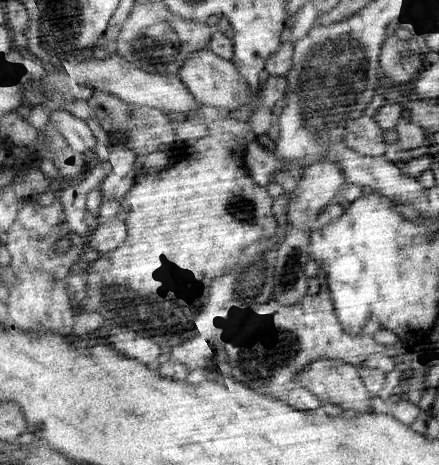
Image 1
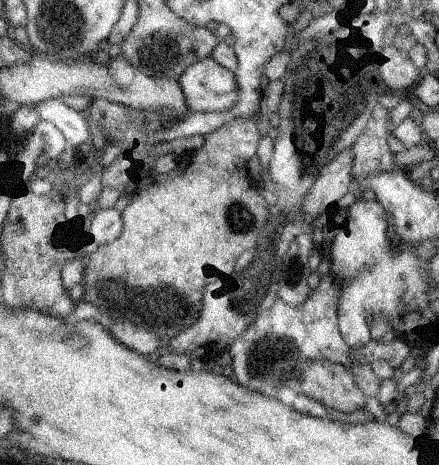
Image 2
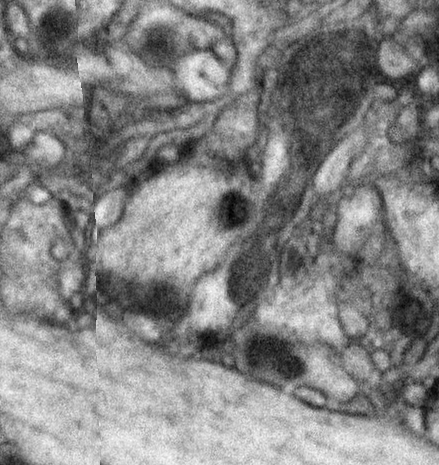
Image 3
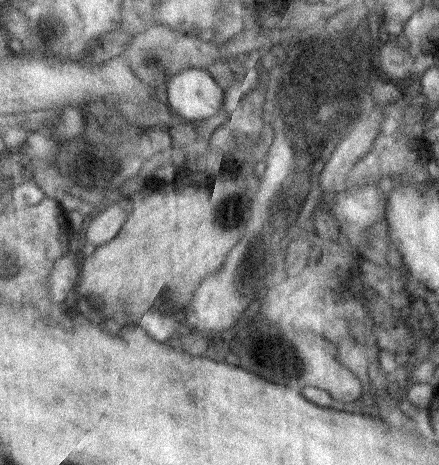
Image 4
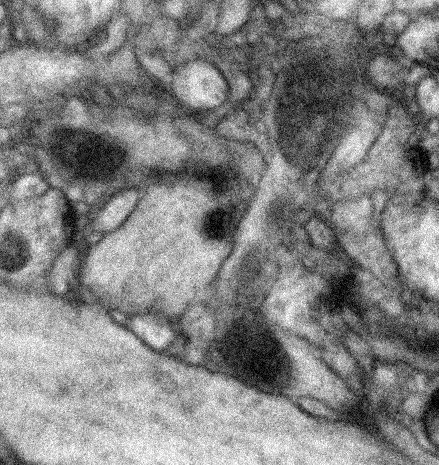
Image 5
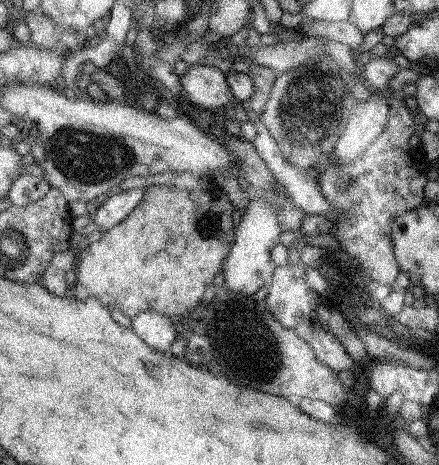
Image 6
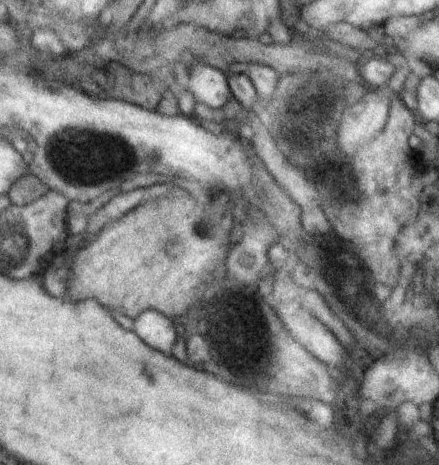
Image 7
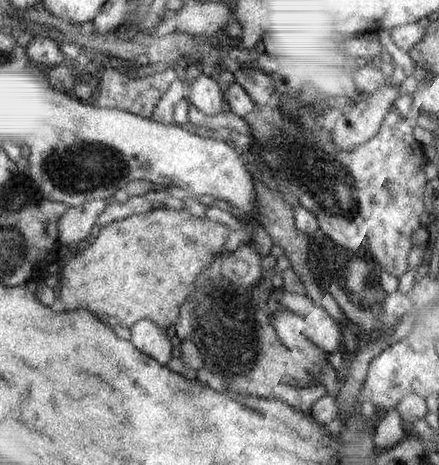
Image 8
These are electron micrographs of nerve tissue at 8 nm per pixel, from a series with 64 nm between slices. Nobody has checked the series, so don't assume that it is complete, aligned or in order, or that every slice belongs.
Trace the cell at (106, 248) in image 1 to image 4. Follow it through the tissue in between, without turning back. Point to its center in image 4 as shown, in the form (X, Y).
(104, 228)

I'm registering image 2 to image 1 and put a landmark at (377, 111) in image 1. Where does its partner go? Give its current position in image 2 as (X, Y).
(380, 118)

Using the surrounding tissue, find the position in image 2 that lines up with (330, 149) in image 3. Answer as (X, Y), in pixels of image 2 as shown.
(330, 158)

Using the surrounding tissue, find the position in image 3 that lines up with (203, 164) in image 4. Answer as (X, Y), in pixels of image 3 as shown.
(208, 146)

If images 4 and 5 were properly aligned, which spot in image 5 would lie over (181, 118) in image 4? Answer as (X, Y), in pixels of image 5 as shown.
(186, 109)

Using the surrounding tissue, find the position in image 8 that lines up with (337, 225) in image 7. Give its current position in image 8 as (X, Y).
(331, 233)

